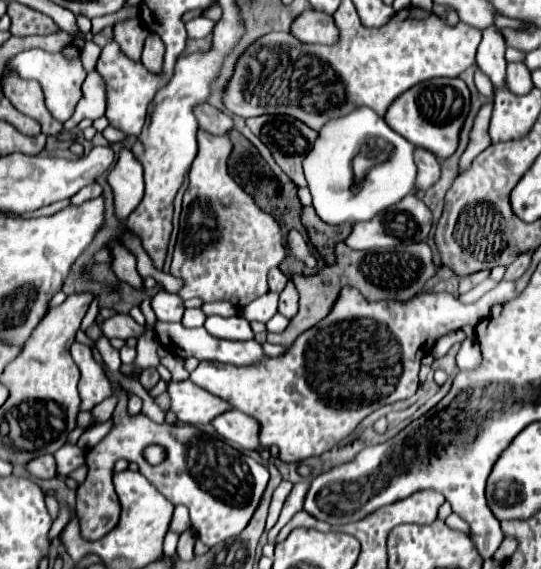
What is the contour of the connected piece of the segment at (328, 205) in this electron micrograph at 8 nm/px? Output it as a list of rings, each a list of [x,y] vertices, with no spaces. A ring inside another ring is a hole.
[[[356,109],[356,113],[340,117],[340,121],[328,121],[328,125],[320,129],[316,145],[304,159],[304,175],[312,193],[312,205],[320,219],[330,225],[372,221],[376,215],[396,207],[404,197],[414,193],[416,173],[414,145],[390,129],[372,109]],[[370,141],[378,141],[378,153],[380,159],[384,159],[366,173],[362,183],[356,183],[352,161]]]

